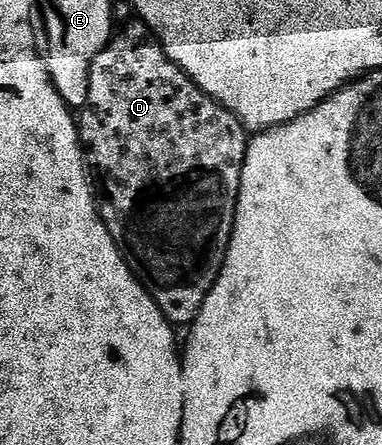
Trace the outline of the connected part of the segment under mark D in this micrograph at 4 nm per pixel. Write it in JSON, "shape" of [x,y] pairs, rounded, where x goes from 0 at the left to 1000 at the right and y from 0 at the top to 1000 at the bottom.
{"shape":[[[348,49],[319,74],[314,70],[288,97],[257,119],[238,144],[236,182],[220,193],[225,236],[215,243],[215,263],[204,270],[202,312],[220,326],[220,348],[241,420],[251,434],[257,479],[267,483],[283,526],[304,544],[314,571],[351,609],[351,620],[387,652],[387,661],[419,688],[437,719],[458,733],[495,733],[508,726],[513,706],[524,706],[524,688],[534,688],[534,670],[565,643],[565,625],[576,625],[576,607],[592,593],[592,573],[602,560],[602,537],[613,524],[613,483],[623,470],[623,438],[634,407],[634,369],[644,362],[649,290],[626,274],[576,229],[558,225],[450,130],[440,130],[435,110],[416,99],[385,54]]]}

